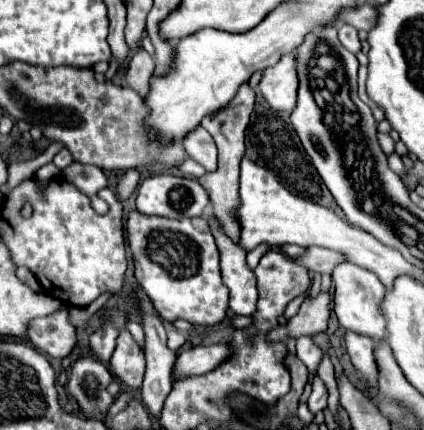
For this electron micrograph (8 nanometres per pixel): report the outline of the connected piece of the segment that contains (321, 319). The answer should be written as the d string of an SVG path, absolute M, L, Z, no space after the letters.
M329 290L319 292L315 298L305 298L305 302L299 308L299 314L287 322L287 326L279 326L271 330L271 340L285 340L287 336L303 336L303 334L319 334L327 330L331 314L331 294Z

